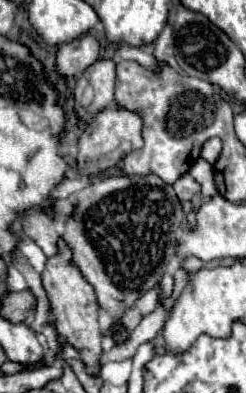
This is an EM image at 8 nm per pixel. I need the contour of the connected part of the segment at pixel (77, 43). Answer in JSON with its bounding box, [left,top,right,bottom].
[56,36,100,80]

